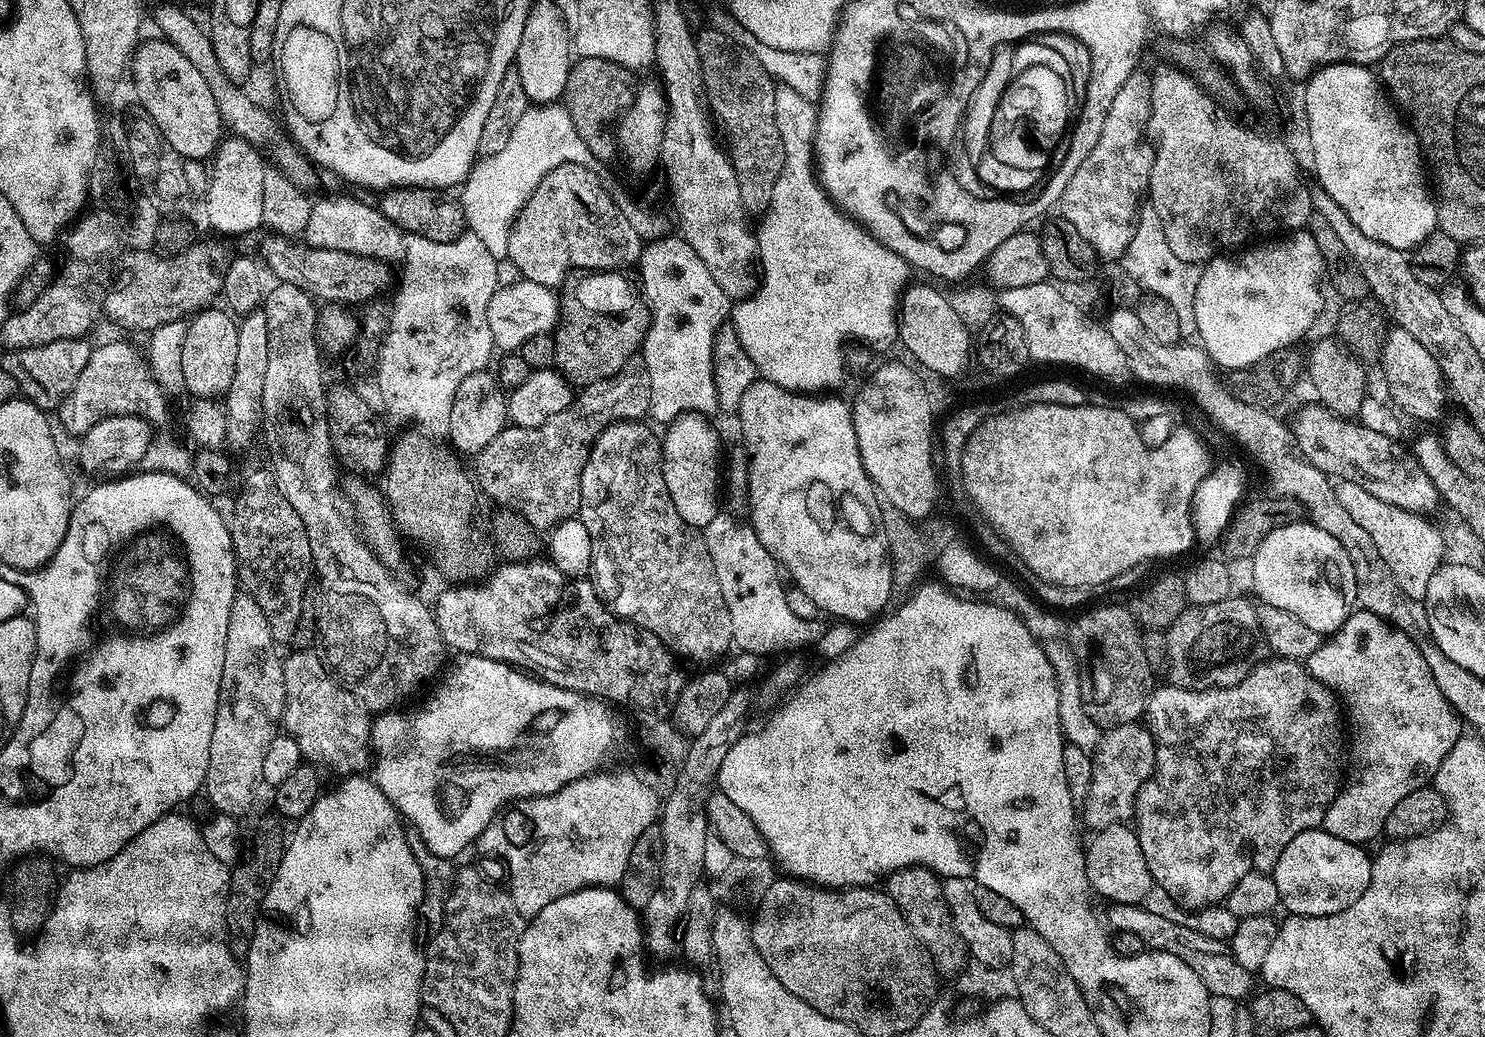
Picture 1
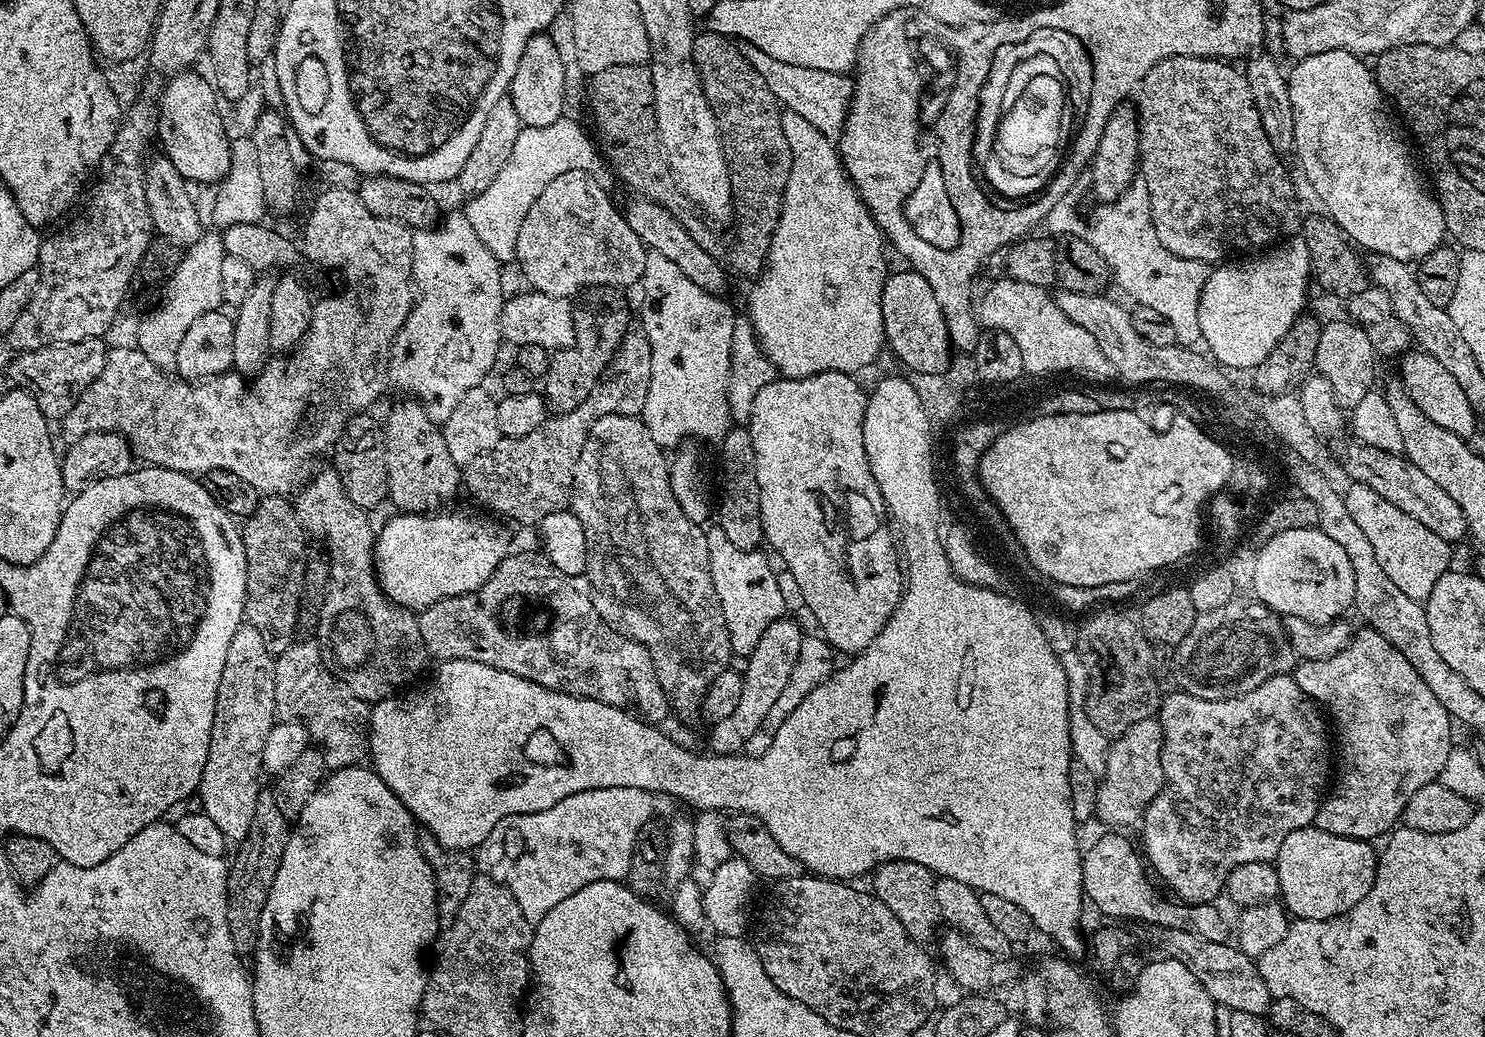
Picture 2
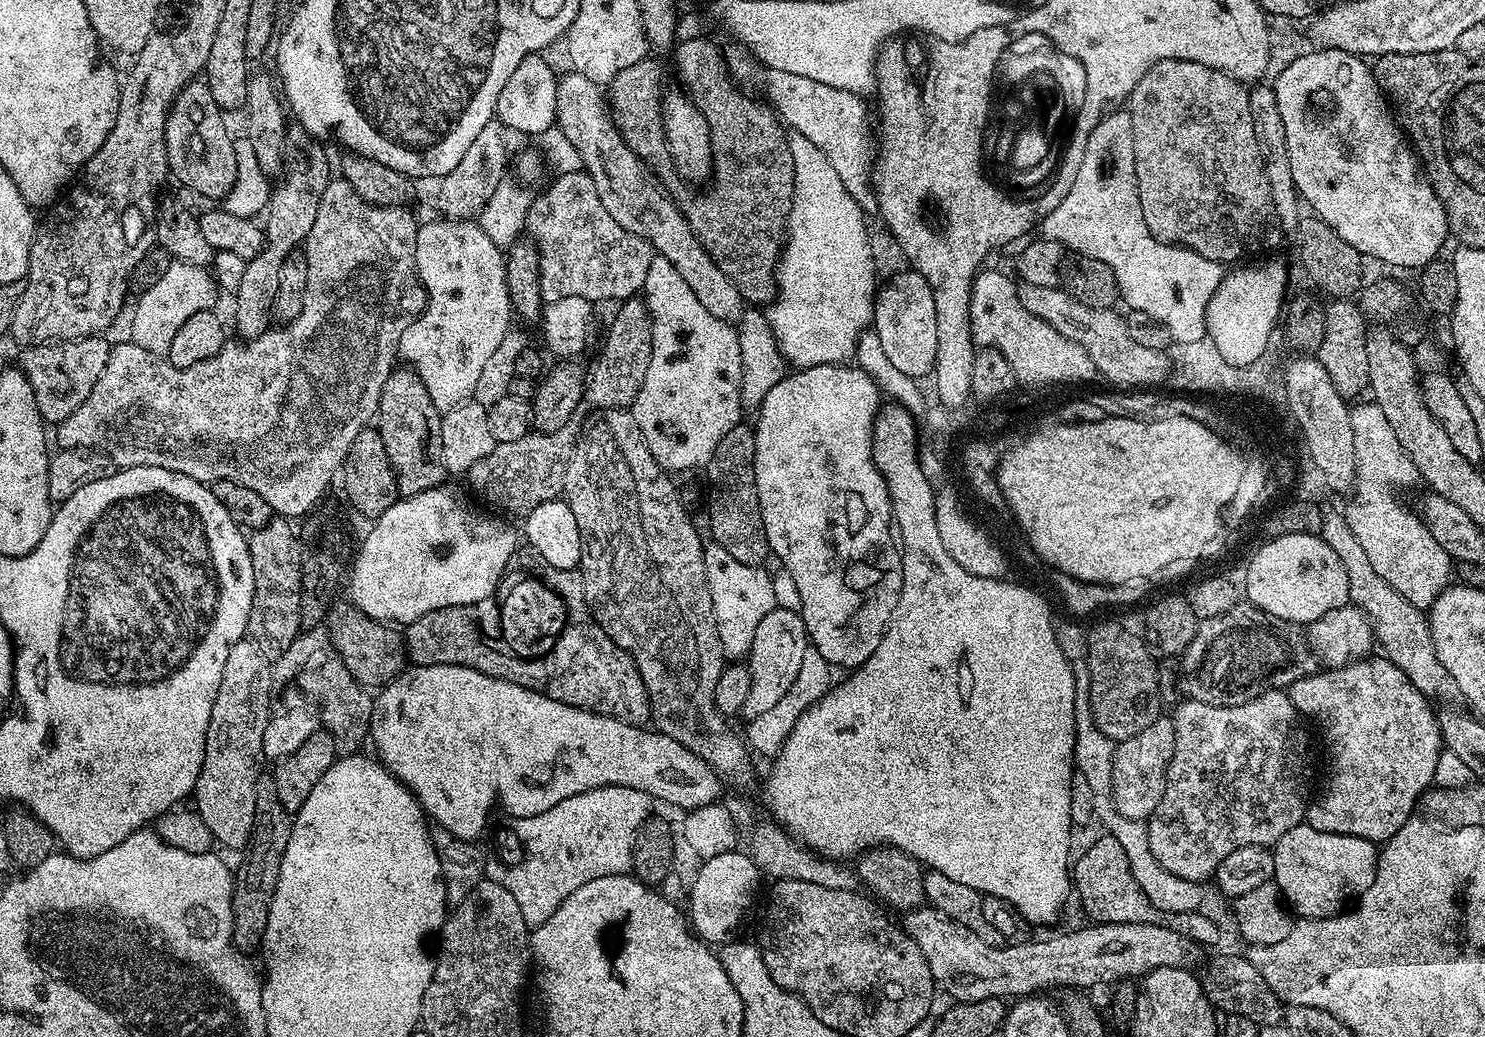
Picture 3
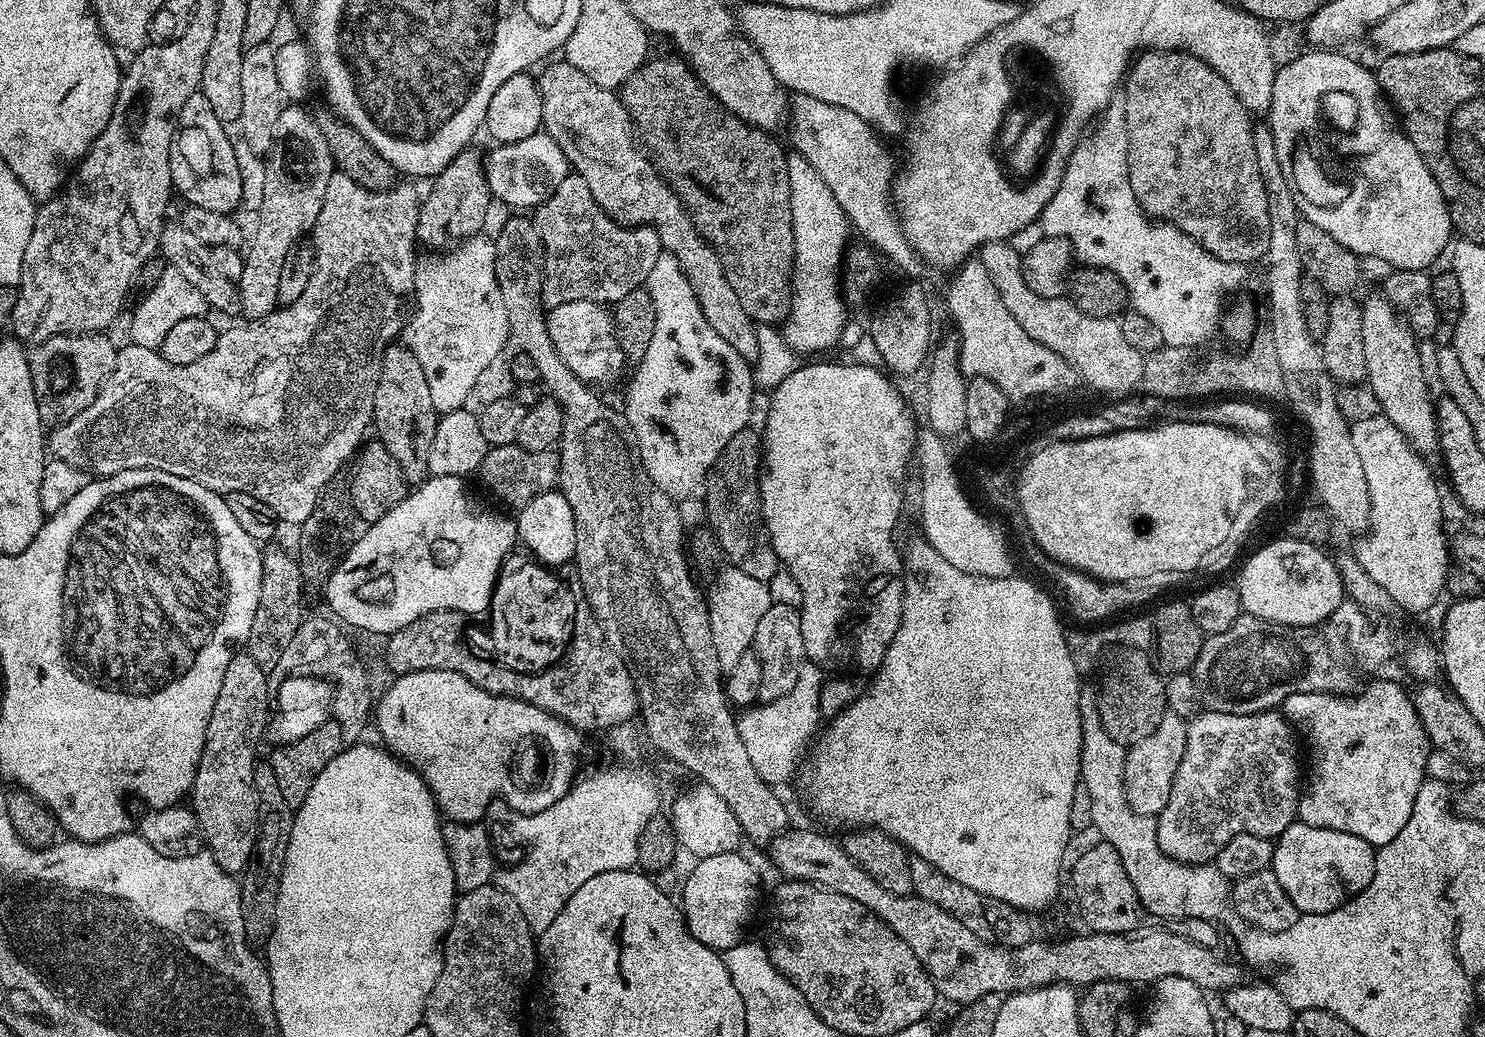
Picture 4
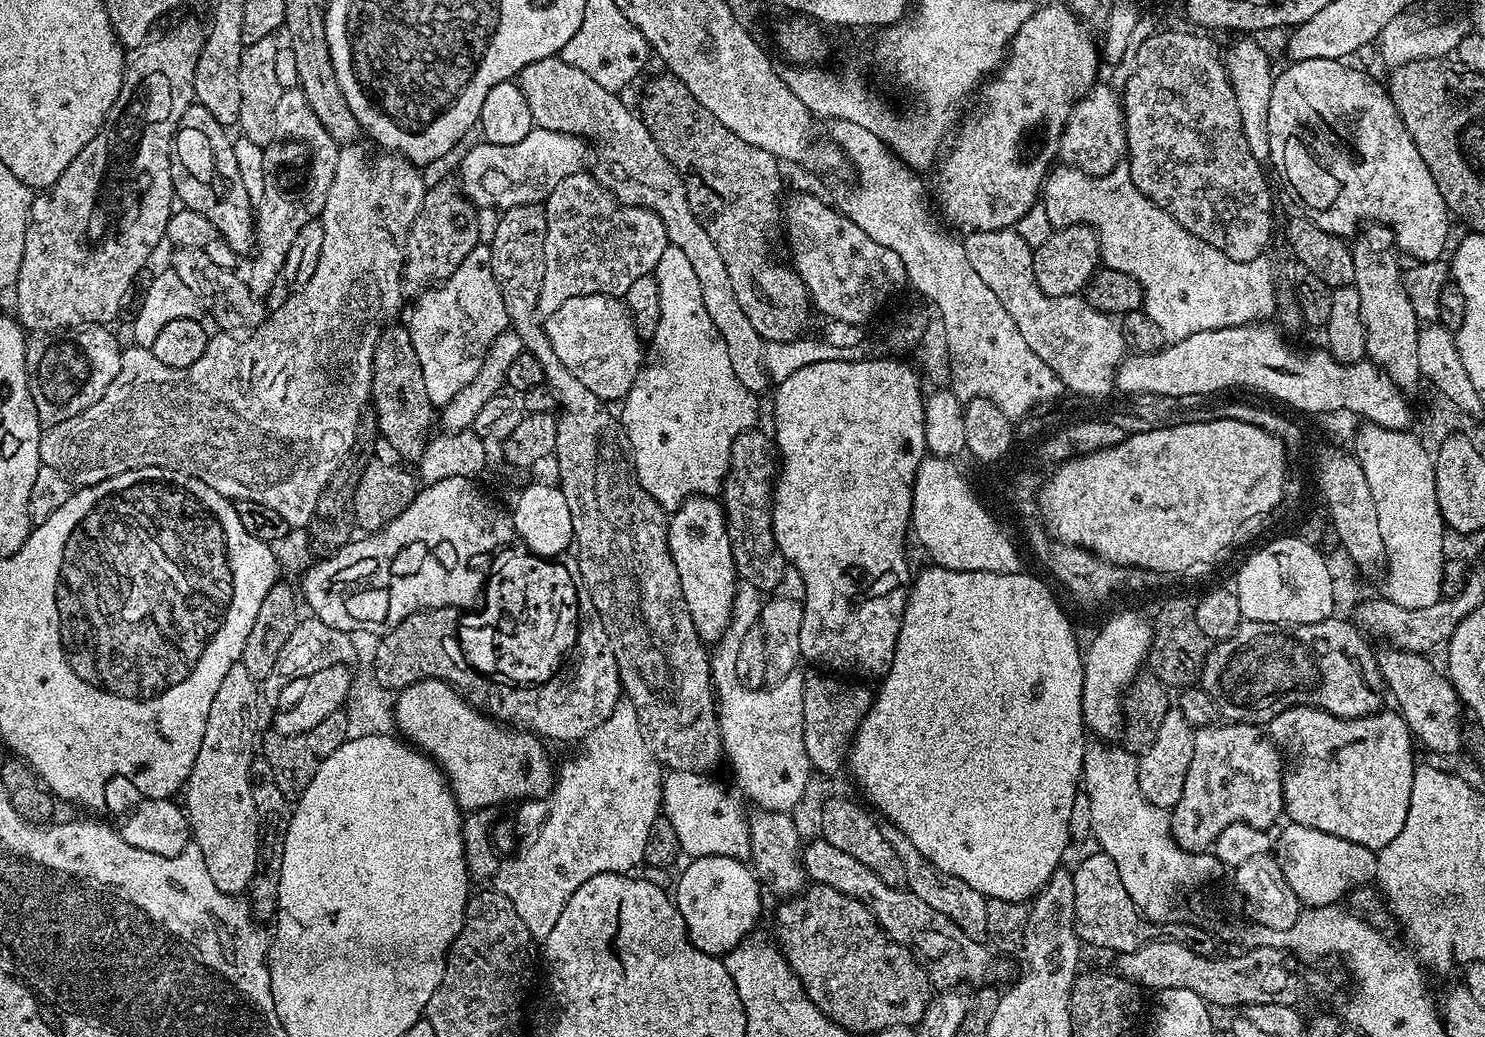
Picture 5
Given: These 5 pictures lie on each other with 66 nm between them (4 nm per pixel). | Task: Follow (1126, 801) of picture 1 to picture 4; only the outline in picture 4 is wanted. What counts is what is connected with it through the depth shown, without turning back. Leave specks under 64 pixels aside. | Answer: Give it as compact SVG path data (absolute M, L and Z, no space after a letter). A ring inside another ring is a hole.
M1166 711L1162 714L1162 722L1158 722L1158 730L1154 730L1150 738L1142 738L1142 742L1127 749L1124 793L1138 814L1155 818L1164 809L1166 802L1170 802L1170 786L1174 786L1174 774L1186 750L1187 729L1185 717Z

